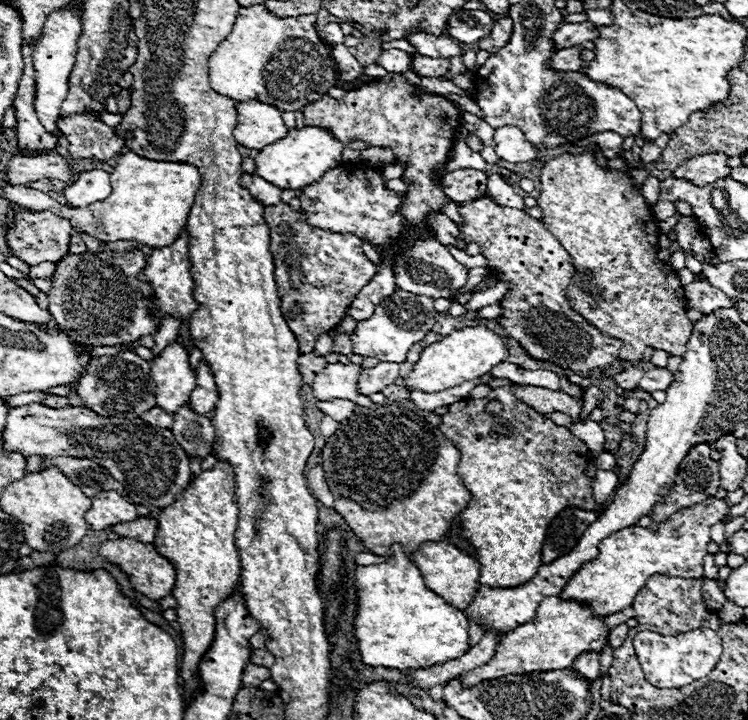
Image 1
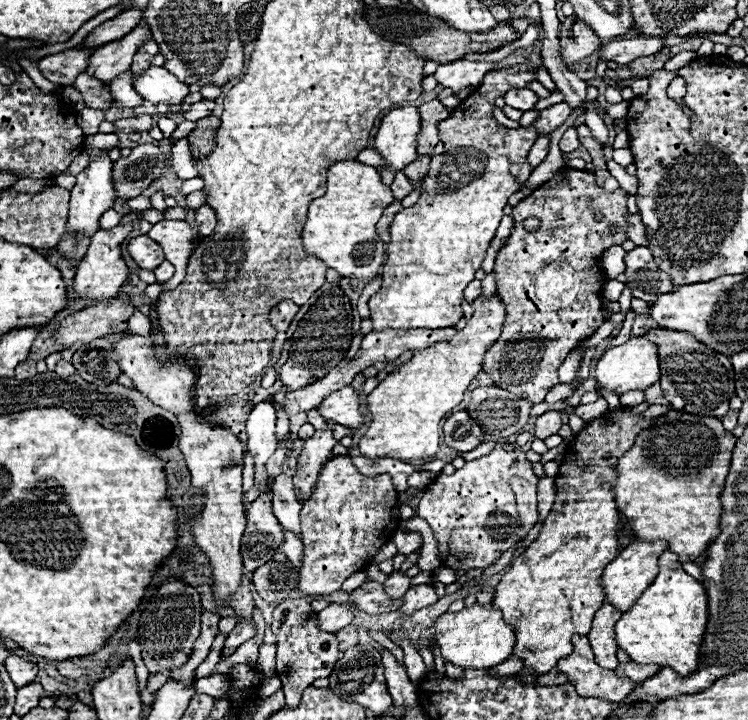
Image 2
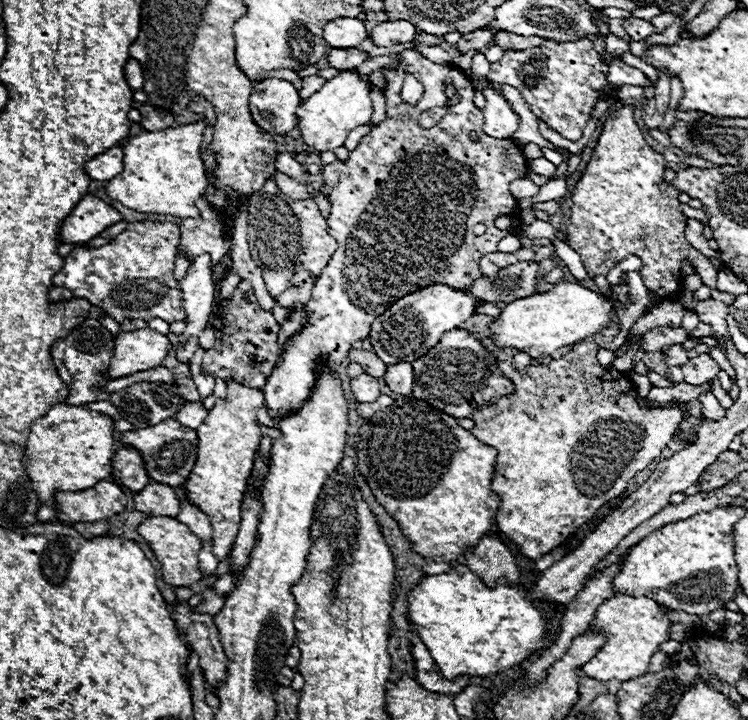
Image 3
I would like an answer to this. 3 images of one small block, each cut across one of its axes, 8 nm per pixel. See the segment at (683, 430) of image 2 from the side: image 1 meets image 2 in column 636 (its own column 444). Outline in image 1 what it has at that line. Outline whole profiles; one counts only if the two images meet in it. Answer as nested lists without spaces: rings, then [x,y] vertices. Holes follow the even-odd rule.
[[[392,402],[376,408],[356,406],[354,414],[342,420],[336,434],[328,438],[322,454],[322,468],[334,496],[334,510],[344,516],[364,546],[378,556],[392,552],[394,544],[400,544],[404,552],[412,554],[424,542],[440,542],[450,530],[452,520],[472,500],[458,476],[460,450],[444,438],[440,428],[430,426],[424,412],[410,402]]]

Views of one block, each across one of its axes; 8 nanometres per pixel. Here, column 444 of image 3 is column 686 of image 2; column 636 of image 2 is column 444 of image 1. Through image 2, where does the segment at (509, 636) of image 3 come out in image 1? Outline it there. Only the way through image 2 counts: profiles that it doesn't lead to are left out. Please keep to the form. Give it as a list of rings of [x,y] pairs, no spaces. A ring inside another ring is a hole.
[[[394,552],[394,556],[384,564],[360,566],[354,580],[358,588],[354,636],[364,664],[398,670],[428,668],[456,660],[470,650],[470,622],[466,612],[454,608],[442,600],[442,596],[432,592],[406,552]]]

